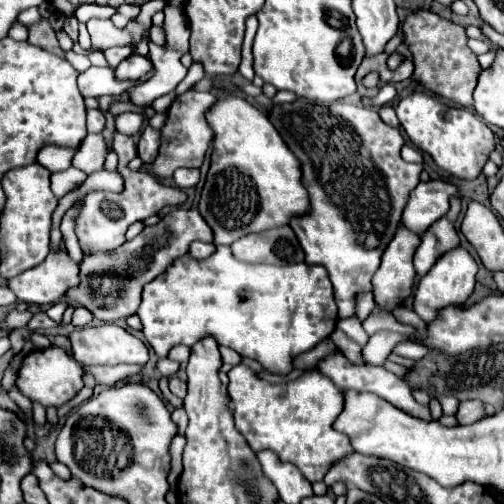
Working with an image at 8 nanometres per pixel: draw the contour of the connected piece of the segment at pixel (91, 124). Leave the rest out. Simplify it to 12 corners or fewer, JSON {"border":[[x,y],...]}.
{"border":[[87,110],[87,132],[101,132],[105,118],[101,110]]}

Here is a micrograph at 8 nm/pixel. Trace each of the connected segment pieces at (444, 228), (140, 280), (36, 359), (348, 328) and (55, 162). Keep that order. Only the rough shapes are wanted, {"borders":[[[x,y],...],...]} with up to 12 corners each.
{"borders":[[[447,218],[421,234],[415,252],[417,274],[459,246],[459,236]],[[173,210],[111,252],[85,254],[67,302],[129,318],[141,290],[191,242],[213,242],[197,210]],[[59,346],[31,350],[17,388],[59,408],[83,388],[83,368]],[[347,318],[337,322],[359,346],[367,344],[367,332],[361,324],[347,324]],[[51,144],[37,154],[37,162],[51,172],[71,166],[73,148]]]}

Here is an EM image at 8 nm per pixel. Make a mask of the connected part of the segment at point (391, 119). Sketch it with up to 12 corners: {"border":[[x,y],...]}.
{"border":[[383,106],[379,116],[385,124],[401,126],[395,108]]}

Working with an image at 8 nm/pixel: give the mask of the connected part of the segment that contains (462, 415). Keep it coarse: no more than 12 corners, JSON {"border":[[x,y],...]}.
{"border":[[481,400],[459,404],[457,422],[473,424],[485,416]]}

